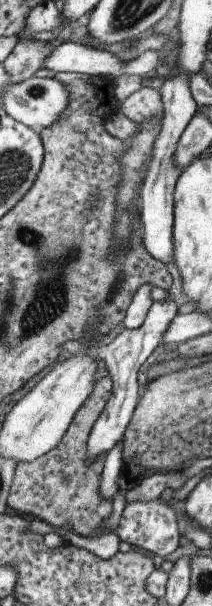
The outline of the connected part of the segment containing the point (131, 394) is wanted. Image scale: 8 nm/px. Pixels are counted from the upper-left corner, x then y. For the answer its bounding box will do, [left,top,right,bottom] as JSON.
[87,294,177,464]

